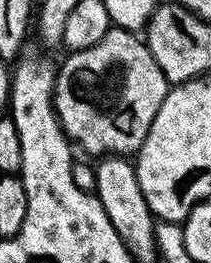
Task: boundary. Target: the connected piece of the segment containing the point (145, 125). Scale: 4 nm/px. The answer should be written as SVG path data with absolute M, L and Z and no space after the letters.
M109 27L108 33L98 42L94 42L94 46L68 52L65 60L59 61L56 69L56 85L52 91L52 105L56 107L56 117L60 119L62 130L69 141L77 149L85 148L86 151L93 152L96 158L128 158L139 152L146 134L150 134L154 114L158 114L170 87L158 62L154 62L147 43L136 36L139 35L133 34L129 29Z

